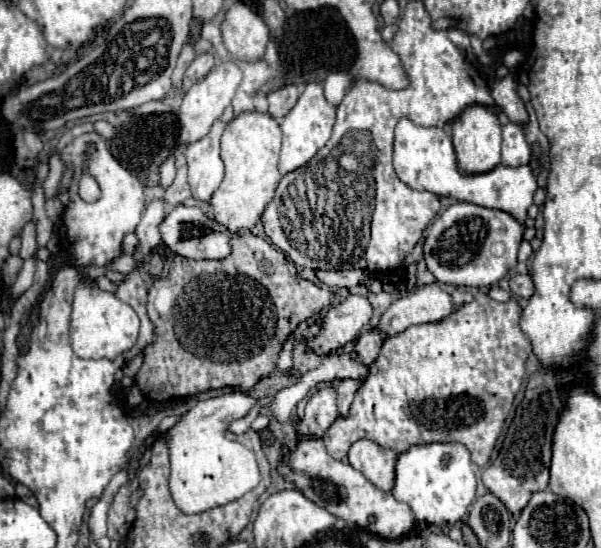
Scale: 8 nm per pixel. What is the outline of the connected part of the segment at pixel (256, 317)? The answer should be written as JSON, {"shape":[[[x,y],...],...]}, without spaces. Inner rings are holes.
{"shape":[[[242,231],[230,241],[230,247],[230,257],[224,257],[222,261],[190,261],[180,255],[174,257],[170,275],[156,279],[148,291],[146,309],[156,325],[158,339],[144,349],[144,363],[136,377],[146,398],[163,402],[224,387],[250,391],[262,377],[268,377],[276,369],[286,337],[292,335],[300,323],[332,305],[334,291],[302,279],[294,263],[288,261],[282,251],[274,249],[270,241],[256,237],[250,231]]]}

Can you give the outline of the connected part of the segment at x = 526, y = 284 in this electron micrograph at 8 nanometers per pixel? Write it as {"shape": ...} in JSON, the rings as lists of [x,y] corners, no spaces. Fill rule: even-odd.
{"shape":[[[512,275],[510,277],[510,291],[514,297],[530,299],[534,295],[534,283],[530,275]]]}

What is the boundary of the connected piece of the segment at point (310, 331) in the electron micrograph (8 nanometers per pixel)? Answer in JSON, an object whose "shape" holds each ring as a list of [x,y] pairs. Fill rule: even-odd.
{"shape":[[[350,295],[344,303],[330,307],[320,325],[306,329],[308,347],[318,355],[328,355],[336,347],[342,347],[346,341],[358,337],[360,329],[370,323],[372,305],[368,297]]]}

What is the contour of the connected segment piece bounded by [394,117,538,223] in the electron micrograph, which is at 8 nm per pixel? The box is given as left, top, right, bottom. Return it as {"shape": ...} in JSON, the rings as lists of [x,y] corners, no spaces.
{"shape":[[[402,117],[394,131],[394,171],[402,183],[416,191],[430,191],[438,197],[452,197],[456,201],[468,201],[490,209],[510,213],[518,223],[526,221],[526,211],[532,205],[536,191],[536,179],[528,165],[504,167],[498,165],[490,173],[466,175],[456,167],[456,153],[452,139],[444,129],[414,125],[408,117]]]}

